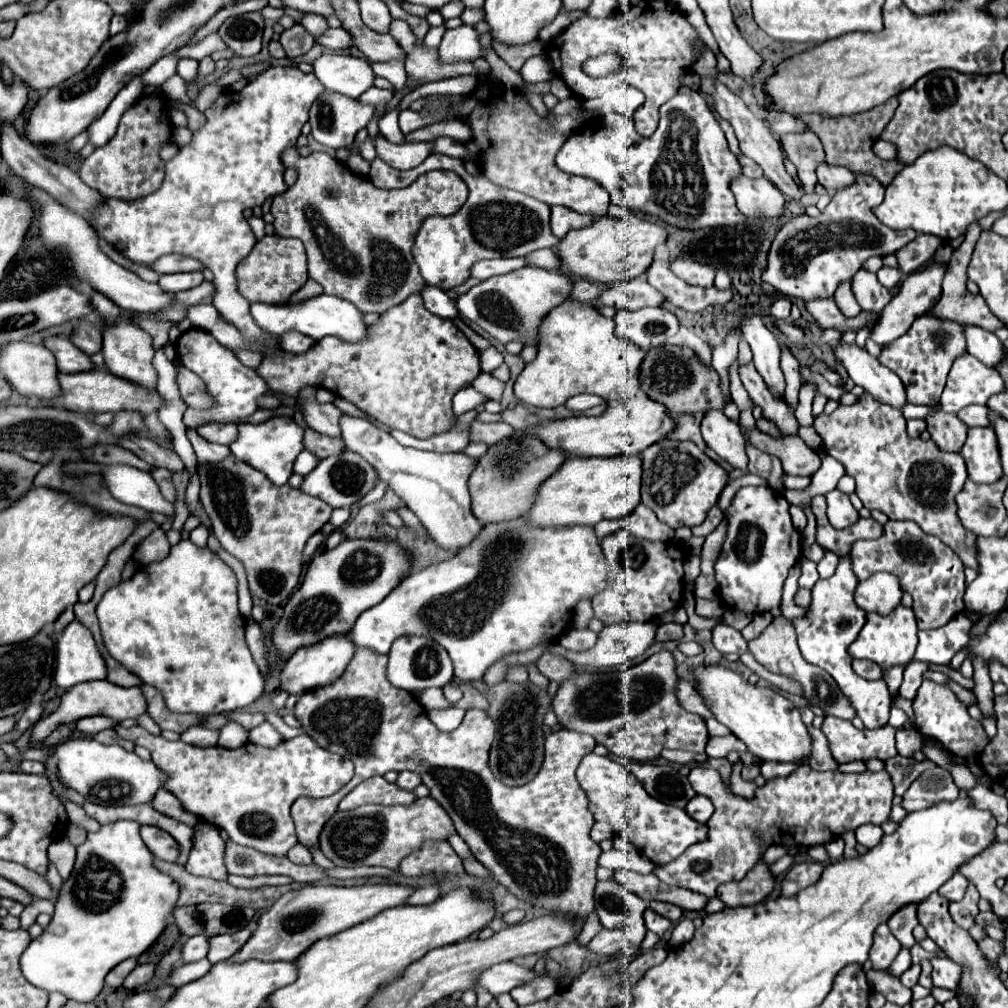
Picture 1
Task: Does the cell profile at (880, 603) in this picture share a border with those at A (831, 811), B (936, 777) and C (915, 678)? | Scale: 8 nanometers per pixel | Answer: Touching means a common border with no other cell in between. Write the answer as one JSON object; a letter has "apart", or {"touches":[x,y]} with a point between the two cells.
{"A":"apart","B":"apart","C":"apart"}

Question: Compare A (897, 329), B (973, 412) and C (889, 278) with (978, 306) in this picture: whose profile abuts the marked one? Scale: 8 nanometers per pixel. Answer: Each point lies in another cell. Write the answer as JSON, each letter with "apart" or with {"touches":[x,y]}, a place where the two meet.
{"A":{"touches":[940,290]},"B":"apart","C":"apart"}

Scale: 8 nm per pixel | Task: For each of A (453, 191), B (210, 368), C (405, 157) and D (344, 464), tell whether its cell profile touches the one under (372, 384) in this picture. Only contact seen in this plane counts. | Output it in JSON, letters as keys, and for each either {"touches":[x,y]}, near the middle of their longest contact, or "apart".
{"A":{"touches":[400,302]},"B":{"touches":[263,380]},"C":"apart","D":"apart"}

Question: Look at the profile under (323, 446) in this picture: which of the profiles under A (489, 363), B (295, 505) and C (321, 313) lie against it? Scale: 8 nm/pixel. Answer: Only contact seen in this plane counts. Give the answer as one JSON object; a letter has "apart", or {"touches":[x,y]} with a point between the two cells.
{"A":"apart","B":"apart","C":"apart"}

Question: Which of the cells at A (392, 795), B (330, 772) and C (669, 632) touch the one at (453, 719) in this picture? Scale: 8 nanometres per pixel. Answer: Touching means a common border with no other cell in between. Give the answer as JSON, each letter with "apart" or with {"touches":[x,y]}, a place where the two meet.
{"A":"apart","B":"apart","C":"apart"}

